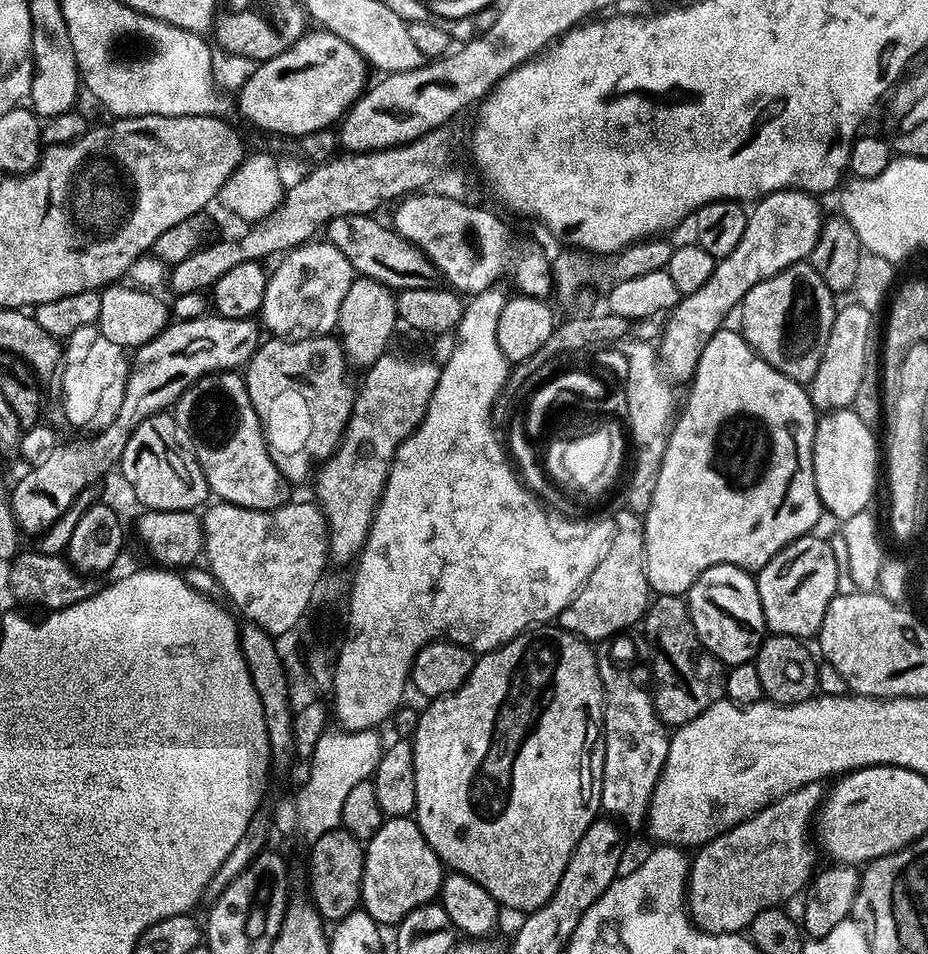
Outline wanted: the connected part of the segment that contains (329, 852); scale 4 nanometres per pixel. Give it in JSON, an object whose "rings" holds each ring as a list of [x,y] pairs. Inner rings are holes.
{"rings":[[[343,826],[315,837],[308,852],[308,888],[312,891],[311,903],[315,904],[325,921],[335,922],[346,914],[357,911],[362,901],[362,878],[364,877],[364,848],[361,841],[351,836]]]}

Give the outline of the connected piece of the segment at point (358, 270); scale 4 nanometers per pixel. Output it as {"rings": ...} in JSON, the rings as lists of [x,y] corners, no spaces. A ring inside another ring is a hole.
{"rings":[[[359,212],[346,214],[328,221],[326,225],[327,243],[332,244],[350,262],[353,273],[377,280],[393,290],[405,288],[434,288],[441,279],[440,271],[430,262],[427,254],[400,235],[395,227],[383,224],[372,214]]]}

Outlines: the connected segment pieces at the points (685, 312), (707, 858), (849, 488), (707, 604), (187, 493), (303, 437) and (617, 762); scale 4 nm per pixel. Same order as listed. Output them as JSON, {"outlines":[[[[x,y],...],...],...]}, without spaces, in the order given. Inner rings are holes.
{"outlines":[[[[799,190],[773,192],[763,197],[755,205],[756,209],[748,212],[742,242],[716,262],[714,274],[710,274],[706,286],[698,286],[698,290],[681,295],[680,301],[663,321],[658,359],[669,381],[691,381],[698,358],[702,358],[702,350],[706,350],[706,342],[725,327],[724,319],[737,311],[740,300],[754,285],[811,257],[826,219],[816,200],[819,199],[815,195]]],[[[823,783],[807,784],[805,788],[791,792],[789,796],[784,796],[762,811],[755,812],[749,820],[743,820],[738,826],[703,845],[695,853],[697,856],[691,857],[686,881],[686,907],[699,927],[706,932],[743,933],[759,912],[783,905],[783,900],[796,895],[799,897],[807,889],[817,867],[817,849],[810,835],[810,825],[826,795],[824,787]]],[[[841,410],[821,415],[816,421],[816,437],[814,438],[814,482],[818,486],[818,498],[823,511],[837,516],[843,522],[854,517],[860,511],[866,511],[872,503],[872,495],[876,492],[876,435],[877,433],[858,418],[851,410]]],[[[733,564],[710,566],[694,581],[686,593],[688,609],[698,638],[721,664],[746,664],[756,659],[756,653],[766,637],[762,602],[751,571]]],[[[167,411],[146,418],[132,431],[118,472],[130,482],[134,500],[153,512],[190,512],[199,509],[210,496],[192,441],[185,436],[175,415]]],[[[305,335],[303,338],[268,338],[259,345],[243,369],[244,385],[250,394],[250,402],[264,429],[264,439],[268,441],[268,453],[284,475],[289,485],[296,486],[314,472],[312,460],[323,462],[329,460],[336,452],[344,427],[352,417],[352,407],[356,401],[354,380],[348,377],[350,365],[344,355],[344,345],[335,335]]],[[[621,634],[595,649],[596,665],[604,687],[604,779],[600,781],[600,806],[609,817],[618,818],[625,829],[645,823],[648,803],[652,801],[654,786],[664,769],[670,732],[656,715],[653,697],[647,696],[622,669],[616,660],[628,660],[635,654],[631,635]]]]}

